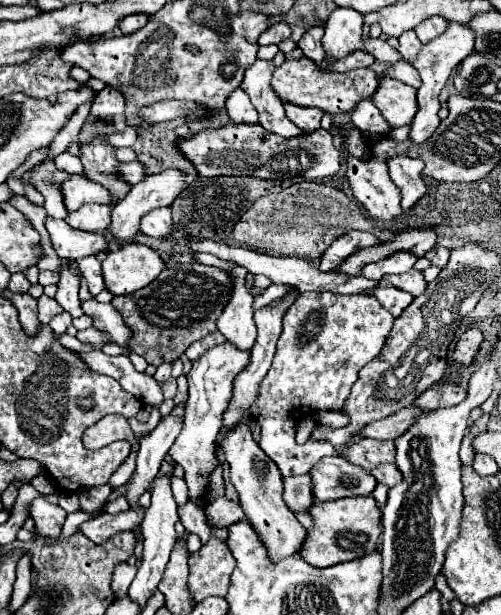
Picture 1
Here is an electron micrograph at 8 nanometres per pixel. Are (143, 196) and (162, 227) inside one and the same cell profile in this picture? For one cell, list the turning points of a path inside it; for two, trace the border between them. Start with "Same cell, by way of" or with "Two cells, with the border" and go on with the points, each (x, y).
Two cells, with the border (139, 231), (140, 222), (146, 214), (149, 214), (152, 210), (157, 210), (158, 208), (170, 207)

